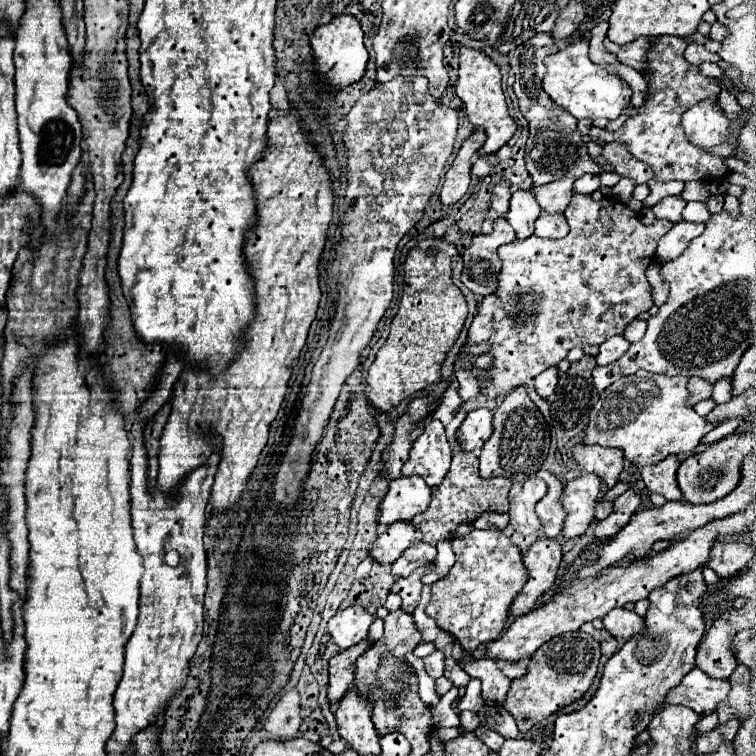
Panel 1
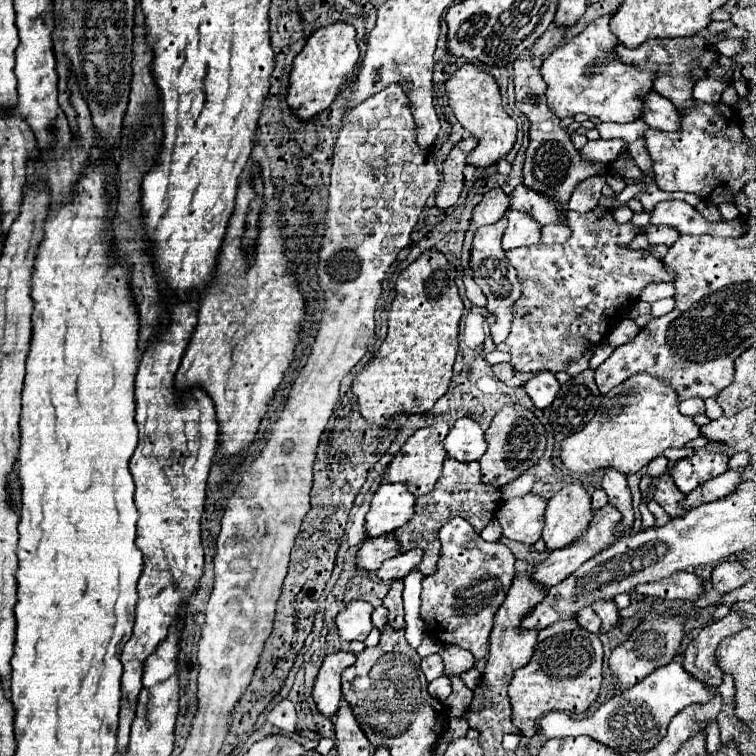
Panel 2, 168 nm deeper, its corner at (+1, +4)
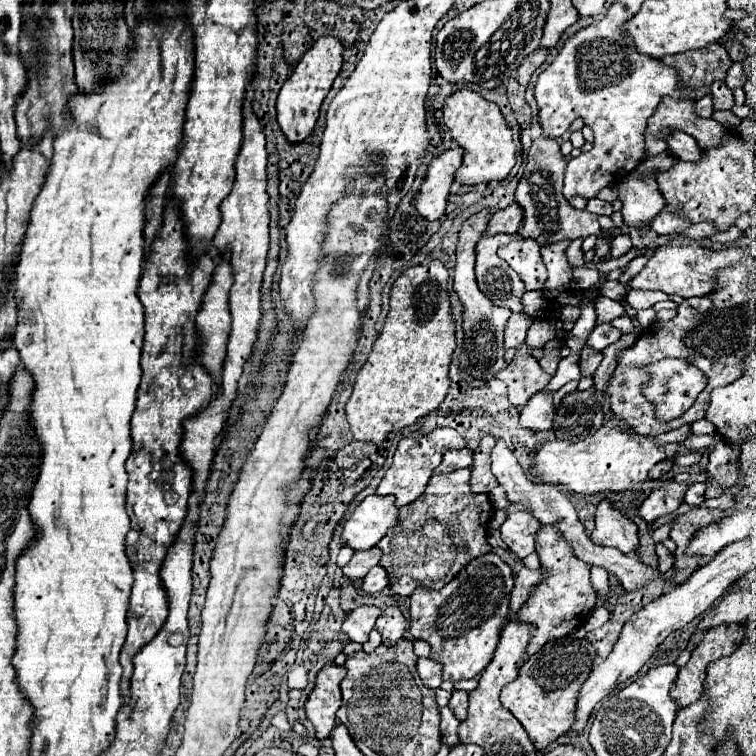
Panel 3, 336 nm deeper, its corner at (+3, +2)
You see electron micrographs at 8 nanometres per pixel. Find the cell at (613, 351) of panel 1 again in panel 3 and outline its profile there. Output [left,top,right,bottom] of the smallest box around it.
[611,315,635,335]

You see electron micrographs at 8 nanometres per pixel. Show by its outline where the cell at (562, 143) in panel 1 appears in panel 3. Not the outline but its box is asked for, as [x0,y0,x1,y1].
[515,135,601,245]

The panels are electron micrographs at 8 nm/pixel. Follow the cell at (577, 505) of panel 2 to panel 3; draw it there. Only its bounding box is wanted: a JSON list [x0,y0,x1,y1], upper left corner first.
[515,525,595,655]

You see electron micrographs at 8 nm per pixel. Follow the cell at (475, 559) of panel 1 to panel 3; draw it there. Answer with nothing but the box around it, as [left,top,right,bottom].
[411,551,513,681]

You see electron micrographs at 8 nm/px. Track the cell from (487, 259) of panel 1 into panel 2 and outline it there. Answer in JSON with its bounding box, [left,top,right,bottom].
[471,217,521,345]

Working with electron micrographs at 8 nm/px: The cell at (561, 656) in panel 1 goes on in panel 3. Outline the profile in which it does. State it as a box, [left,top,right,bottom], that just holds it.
[501,637,597,749]

